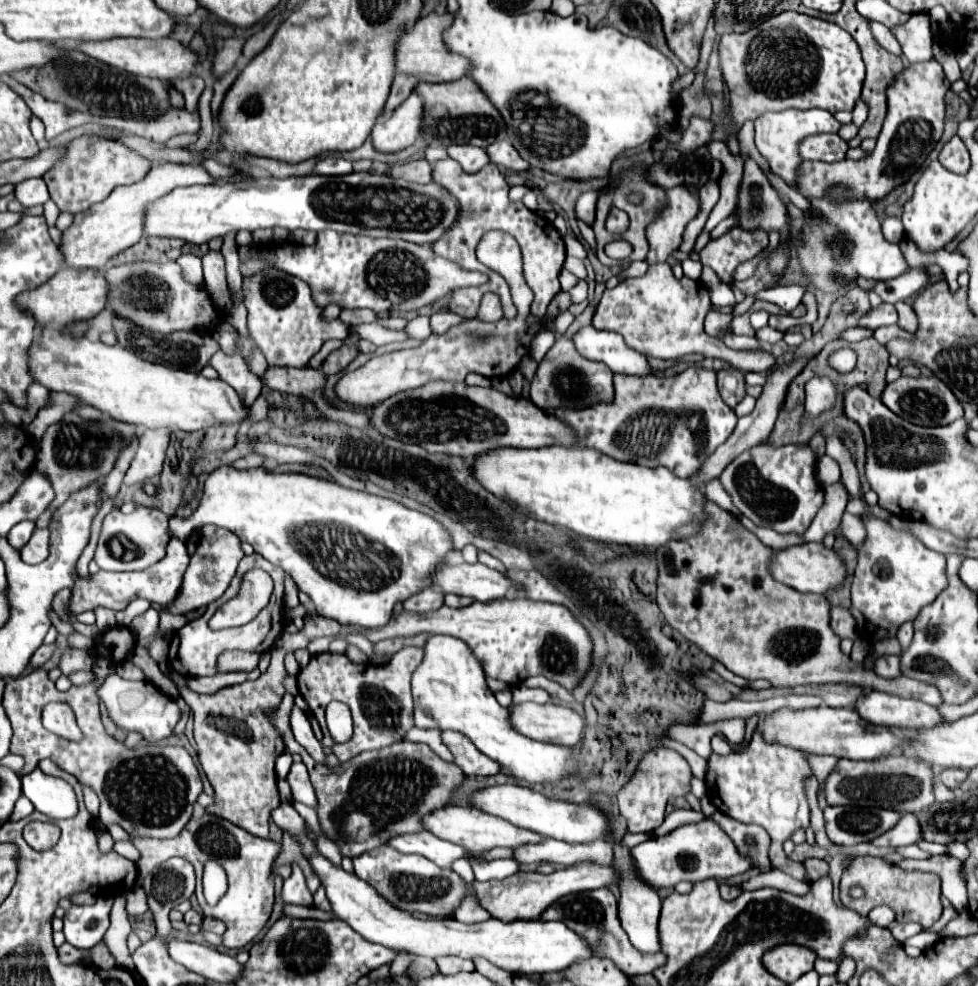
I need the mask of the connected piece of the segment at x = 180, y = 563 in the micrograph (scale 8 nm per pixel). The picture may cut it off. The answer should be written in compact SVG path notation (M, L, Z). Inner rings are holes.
M173 537L167 545L167 555L157 565L151 565L145 571L133 571L133 573L99 571L97 575L91 575L89 579L75 577L75 587L73 587L73 597L71 597L71 607L69 609L71 609L73 617L83 613L83 611L91 611L99 605L121 611L137 597L143 597L143 599L147 599L151 603L157 603L157 605L169 605L169 603L173 603L175 595L179 593L179 587L181 587L183 573L185 573L187 565L189 565L187 547L185 547L183 541Z

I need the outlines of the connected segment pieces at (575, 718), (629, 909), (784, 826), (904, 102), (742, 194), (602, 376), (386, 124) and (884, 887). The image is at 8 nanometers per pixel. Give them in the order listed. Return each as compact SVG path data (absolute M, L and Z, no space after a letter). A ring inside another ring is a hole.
M523 703L511 707L513 727L529 739L557 743L557 745L579 745L585 735L585 717L563 705L555 703Z
M621 847L615 849L615 859L613 865L617 865L619 871L619 889L621 889L621 899L619 899L619 919L621 925L625 929L625 933L629 935L629 941L635 945L635 949L639 949L641 953L659 953L661 951L661 941L659 941L659 929L657 929L657 921L659 921L659 909L661 909L661 899L657 897L657 889L649 887L647 883L643 883L633 867L633 859L629 857L629 849Z
M753 733L749 745L743 751L731 751L729 755L711 755L707 769L707 797L725 815L741 823L757 823L771 837L769 861L795 879L805 877L801 863L793 863L783 853L783 843L795 829L809 827L809 803L805 795L805 781L813 777L813 769L807 761L807 753L789 749L785 745L767 743L761 733Z
M935 59L927 63L913 63L911 67L907 67L889 87L887 117L871 157L861 161L843 159L837 163L803 161L799 169L801 193L805 193L805 197L821 197L829 185L841 185L851 187L853 197L867 197L869 201L885 197L893 187L907 181L907 177L927 159L927 155L941 139L945 117L943 97L947 91L949 81L943 73L943 67Z
M745 161L745 175L737 195L737 225L743 229L783 231L789 223L789 211L767 175L753 161Z
M559 337L531 381L531 401L541 409L585 409L595 403L613 401L613 373L607 365L589 361L577 353L571 339Z
M413 93L409 99L405 99L389 119L379 121L373 127L371 139L375 149L383 153L393 153L413 145L421 133L423 109L425 107L419 93Z
M857 857L851 867L843 873L841 879L841 901L845 907L859 911L861 915L867 915L869 909L875 905L889 905L897 917L905 917L905 921L921 923L925 929L929 929L941 915L941 891L939 891L941 879L935 873L923 873L923 871L903 871L899 865L883 859L883 857ZM861 885L865 889L863 899L851 899L849 887Z

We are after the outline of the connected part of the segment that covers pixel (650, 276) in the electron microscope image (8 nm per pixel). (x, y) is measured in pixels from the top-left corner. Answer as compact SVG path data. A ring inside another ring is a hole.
M657 263L649 265L647 275L639 279L625 279L617 287L605 289L593 315L593 327L621 333L625 345L647 357L675 361L691 353L701 353L705 357L727 361L745 373L767 373L775 365L775 357L767 351L733 351L719 339L709 337L703 329L703 321L709 309L713 309L713 305L709 291L701 281L693 281L689 277L675 279L669 263Z

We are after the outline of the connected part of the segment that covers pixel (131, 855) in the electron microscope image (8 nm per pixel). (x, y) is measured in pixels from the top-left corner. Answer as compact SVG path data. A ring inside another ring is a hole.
M127 839L127 841L117 841L117 843L113 845L113 849L115 849L119 855L123 855L123 857L127 857L127 859L131 859L131 861L137 861L137 859L139 859L139 851L137 851L135 845L131 843L131 839Z

